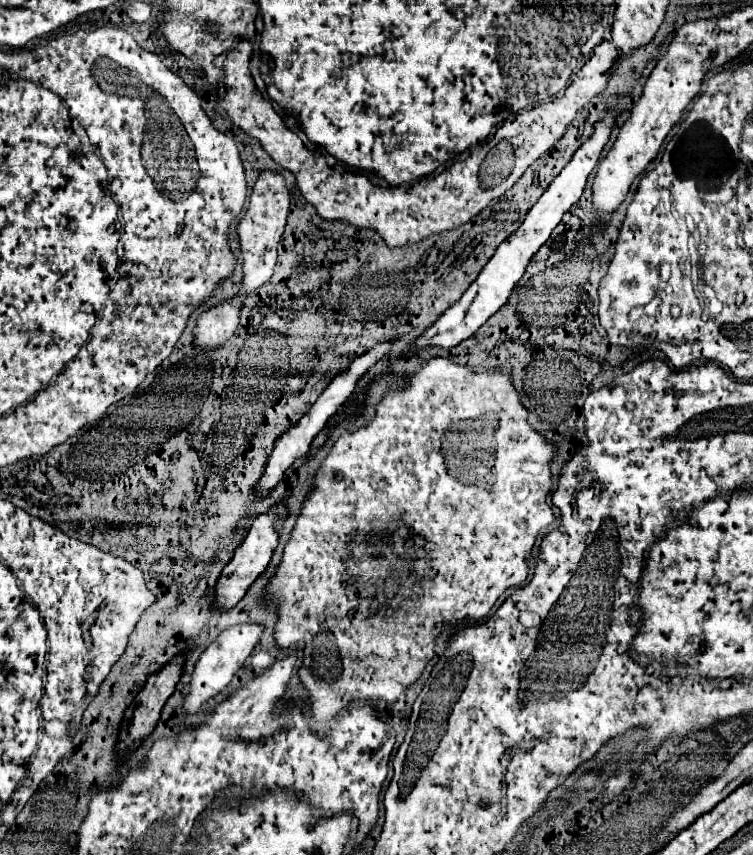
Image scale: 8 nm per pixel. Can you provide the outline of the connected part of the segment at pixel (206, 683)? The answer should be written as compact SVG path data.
M237 624L237 626L229 626L225 628L215 642L201 654L195 672L193 672L193 680L191 680L191 692L185 698L185 710L195 714L201 704L205 704L207 700L211 700L213 696L217 696L233 678L233 674L243 666L243 662L247 660L247 656L253 652L253 648L259 644L263 634L263 626L261 624Z

